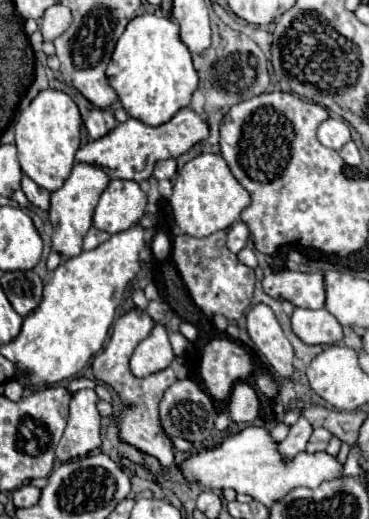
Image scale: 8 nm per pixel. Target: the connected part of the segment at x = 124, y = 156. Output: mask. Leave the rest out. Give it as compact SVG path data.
M182 108L178 114L172 116L172 120L164 122L162 126L146 126L136 118L126 120L124 124L118 124L112 132L108 132L104 138L96 142L88 142L76 152L76 162L88 162L88 164L98 164L108 172L110 178L124 178L124 180L134 180L142 182L152 176L154 164L158 160L166 158L178 158L186 154L196 142L208 138L210 128L208 122L194 112L192 108Z

